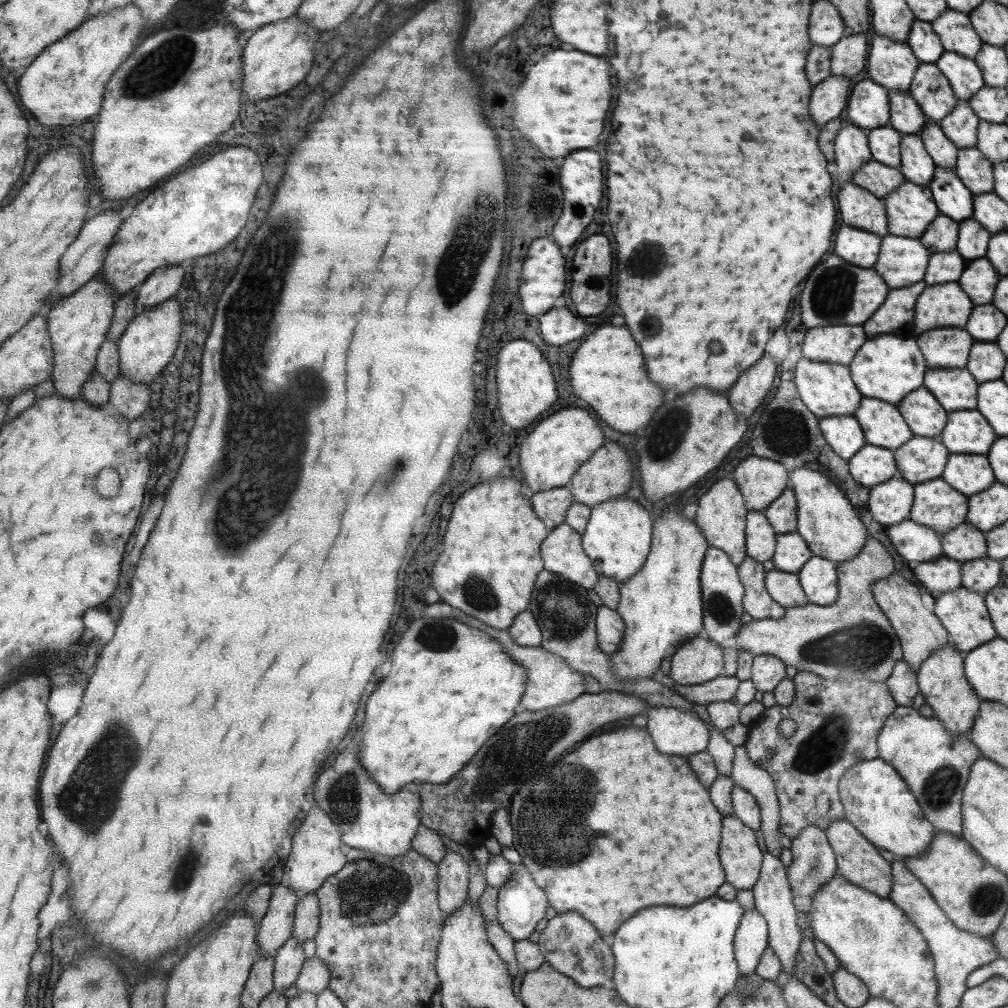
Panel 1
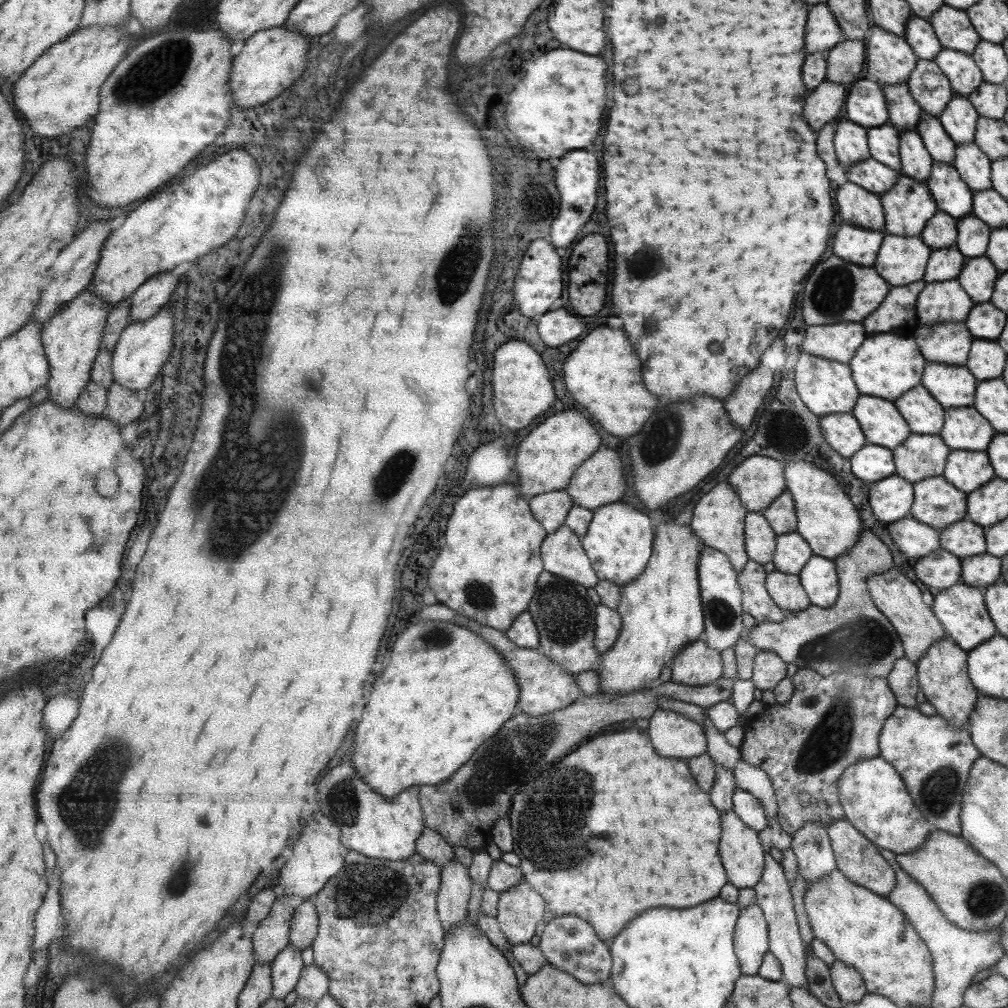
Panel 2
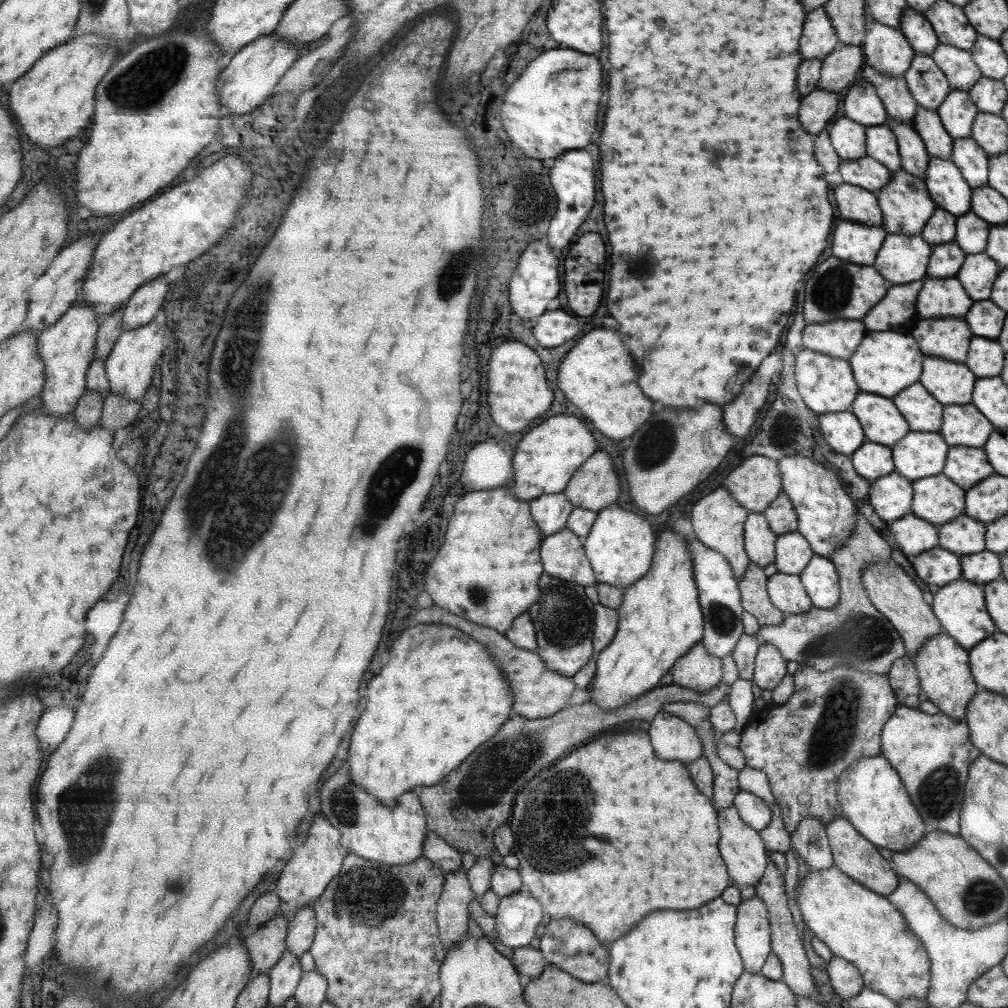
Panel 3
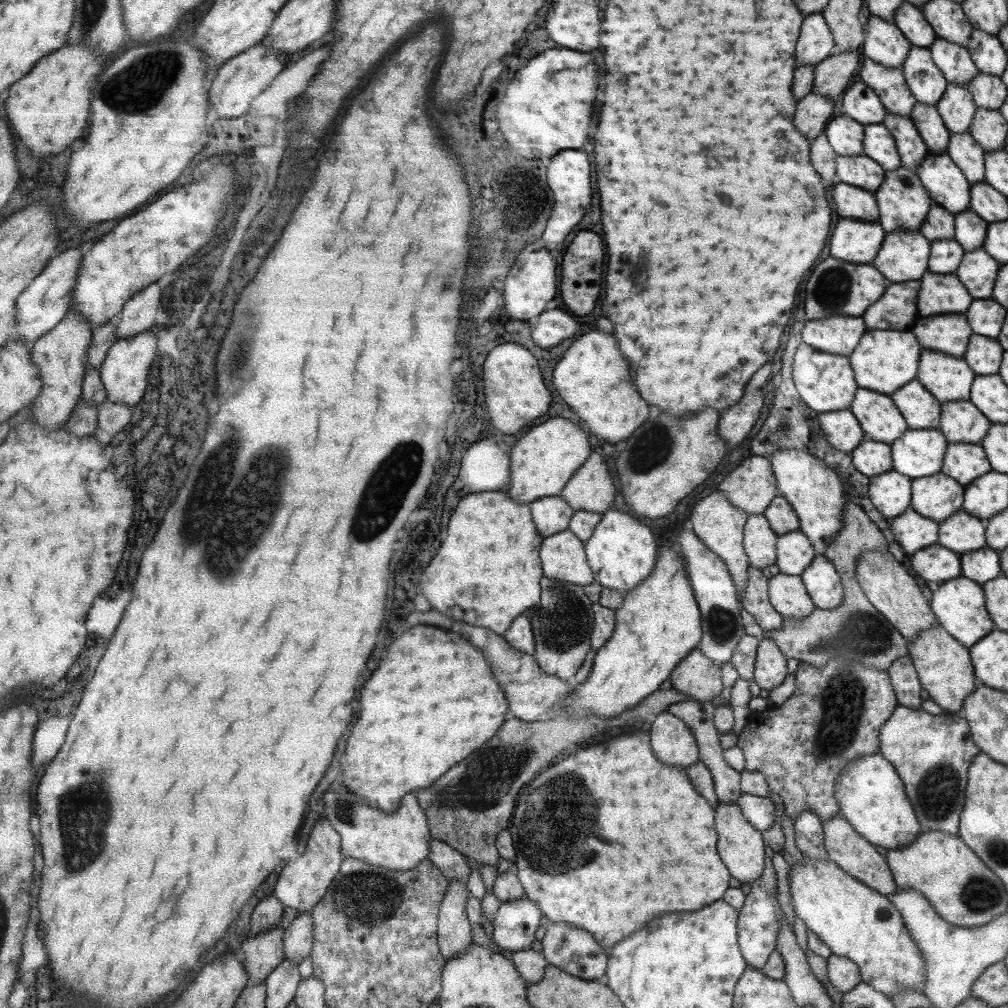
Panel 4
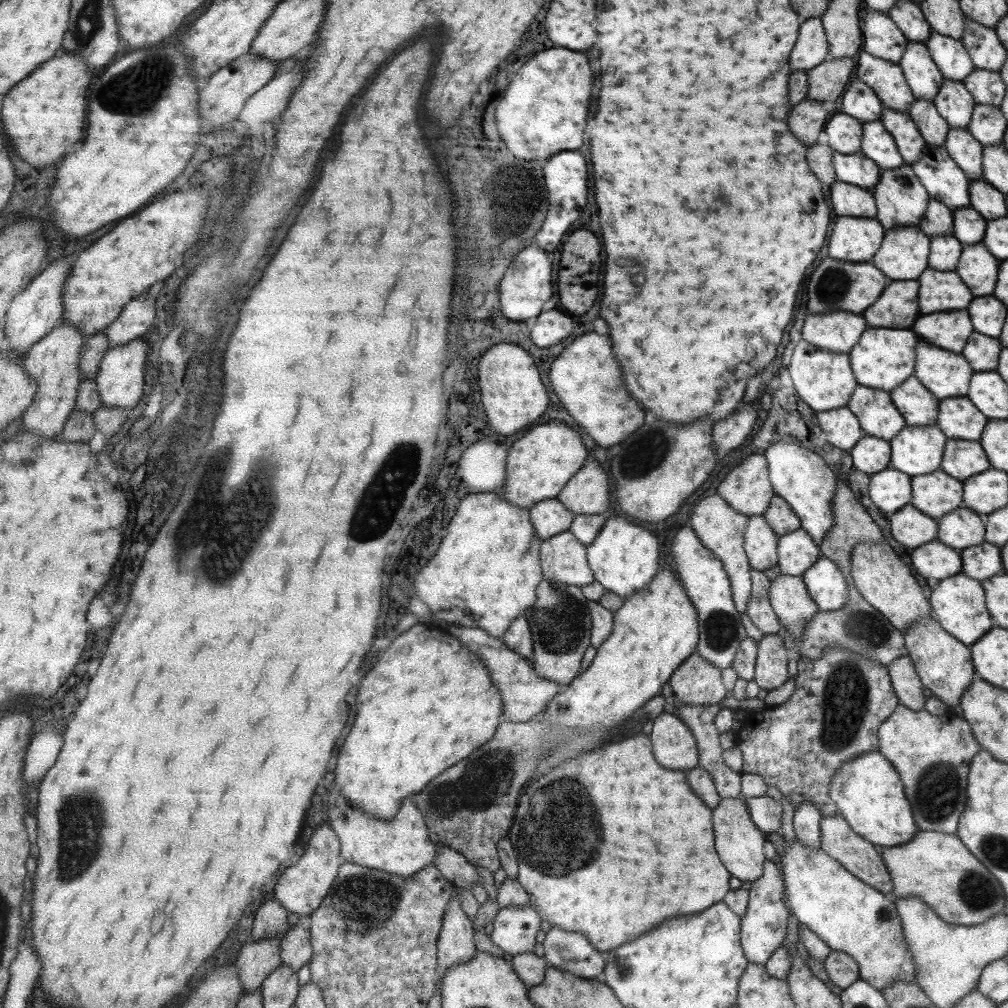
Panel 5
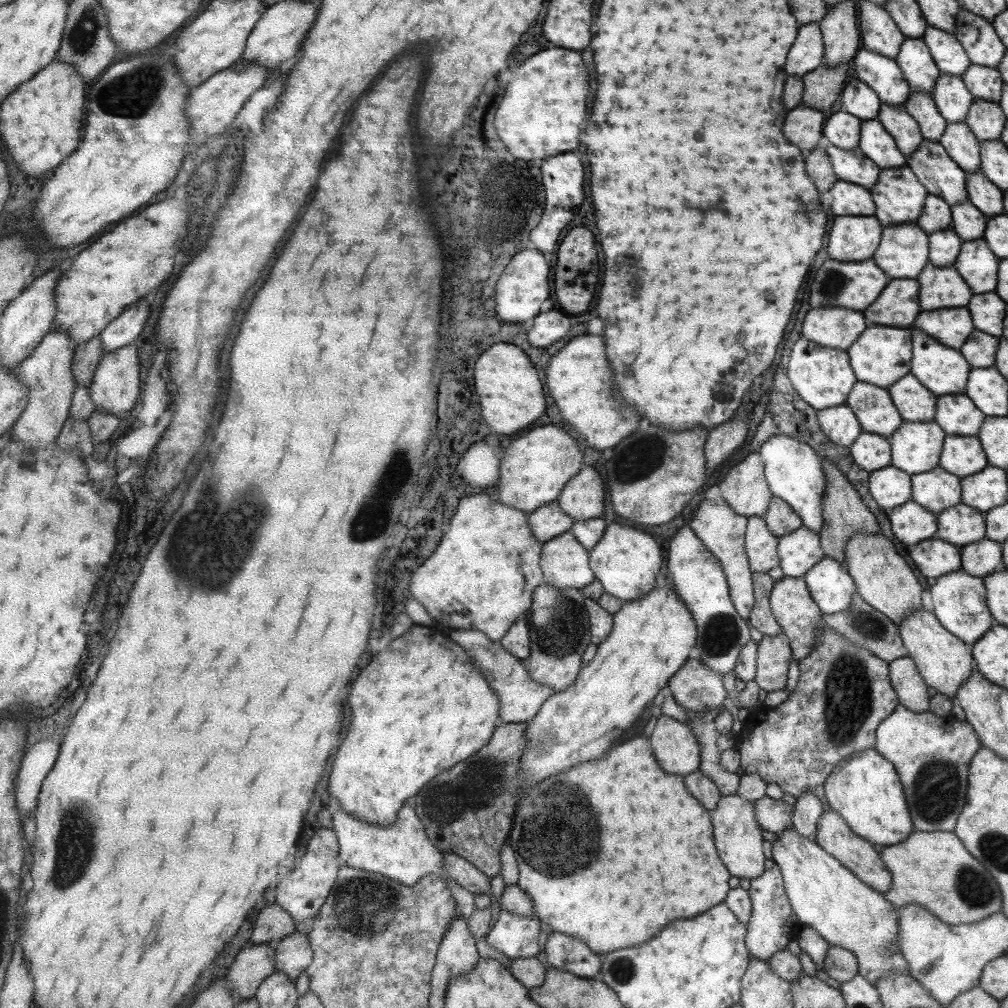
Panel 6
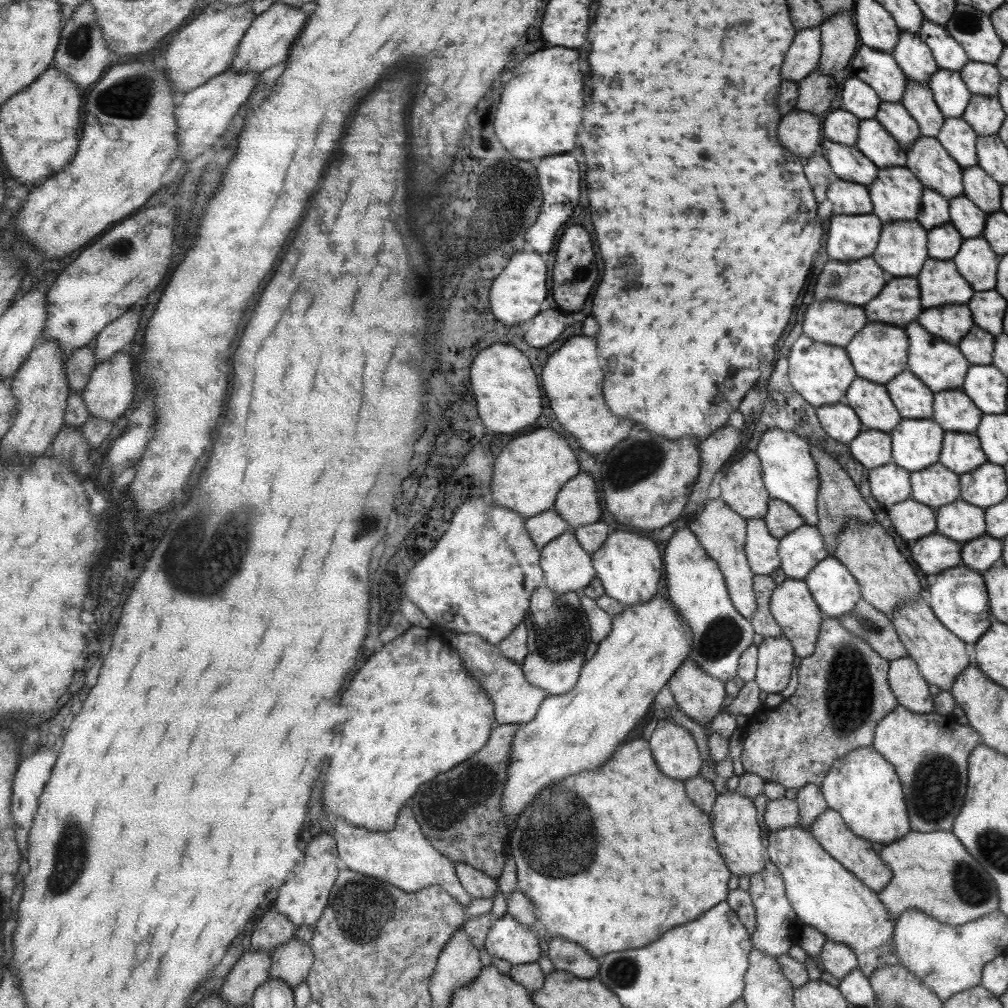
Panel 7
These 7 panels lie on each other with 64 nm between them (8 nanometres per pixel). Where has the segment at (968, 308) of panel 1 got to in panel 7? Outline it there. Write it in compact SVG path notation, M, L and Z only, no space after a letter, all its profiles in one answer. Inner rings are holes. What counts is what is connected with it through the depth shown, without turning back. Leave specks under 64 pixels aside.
M929 258L919 276L920 290L924 290L923 309L938 307L938 304L966 304L975 295L953 260Z

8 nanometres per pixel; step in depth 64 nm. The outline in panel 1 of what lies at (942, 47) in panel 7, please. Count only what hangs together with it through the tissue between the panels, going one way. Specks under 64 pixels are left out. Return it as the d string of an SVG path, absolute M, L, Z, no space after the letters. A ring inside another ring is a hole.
M945 52L935 65L946 76L952 91L960 101L970 100L986 85L983 72L975 59L954 52Z

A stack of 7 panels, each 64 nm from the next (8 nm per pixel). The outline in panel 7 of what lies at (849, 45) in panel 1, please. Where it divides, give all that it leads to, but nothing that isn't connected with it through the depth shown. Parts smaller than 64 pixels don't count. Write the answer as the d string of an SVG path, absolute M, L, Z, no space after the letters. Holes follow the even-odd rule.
M817 71L811 73L797 84L800 91L798 91L795 110L821 114L832 104L840 85L838 78L828 77Z

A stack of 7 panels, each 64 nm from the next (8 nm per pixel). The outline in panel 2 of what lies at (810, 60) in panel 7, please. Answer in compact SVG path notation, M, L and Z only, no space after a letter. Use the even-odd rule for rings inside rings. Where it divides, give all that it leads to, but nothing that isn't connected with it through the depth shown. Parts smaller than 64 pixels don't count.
M827 3L811 5L808 18L808 54L828 53L840 45L843 29Z

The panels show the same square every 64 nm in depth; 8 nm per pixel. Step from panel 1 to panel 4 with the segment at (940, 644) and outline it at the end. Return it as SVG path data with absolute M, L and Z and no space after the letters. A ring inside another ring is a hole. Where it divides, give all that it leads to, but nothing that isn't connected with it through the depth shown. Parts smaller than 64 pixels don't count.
M890 550L885 554L863 552L856 569L859 582L872 606L887 618L899 634L907 638L907 642L919 637L924 630L930 630L938 622L932 614L933 610L930 610L931 604L928 604L928 600L922 596L916 580L908 574L908 570L900 562L895 560Z

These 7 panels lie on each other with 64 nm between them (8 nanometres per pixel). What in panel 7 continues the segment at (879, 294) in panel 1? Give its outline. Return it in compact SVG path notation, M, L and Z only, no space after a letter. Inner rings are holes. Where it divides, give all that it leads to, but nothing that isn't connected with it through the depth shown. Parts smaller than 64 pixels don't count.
M872 257L848 262L830 260L818 276L814 294L816 300L832 298L863 307L880 294L886 278L886 272Z

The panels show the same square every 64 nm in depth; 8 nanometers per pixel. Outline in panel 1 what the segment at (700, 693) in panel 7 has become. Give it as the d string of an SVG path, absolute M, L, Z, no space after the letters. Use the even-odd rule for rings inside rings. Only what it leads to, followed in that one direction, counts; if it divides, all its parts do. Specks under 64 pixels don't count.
M697 635L671 656L669 676L681 685L699 685L718 678L724 670L723 646Z

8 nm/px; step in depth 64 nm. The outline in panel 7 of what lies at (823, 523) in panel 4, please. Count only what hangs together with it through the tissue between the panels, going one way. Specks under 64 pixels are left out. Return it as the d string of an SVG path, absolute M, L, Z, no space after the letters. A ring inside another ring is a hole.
M768 429L754 451L762 460L763 480L771 499L786 502L803 516L807 525L818 527L818 495L822 480L807 440L792 431Z

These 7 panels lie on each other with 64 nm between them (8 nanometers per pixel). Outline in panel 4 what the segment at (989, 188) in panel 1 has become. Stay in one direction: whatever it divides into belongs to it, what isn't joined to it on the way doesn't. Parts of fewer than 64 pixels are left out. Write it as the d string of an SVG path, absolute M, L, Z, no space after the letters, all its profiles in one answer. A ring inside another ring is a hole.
M970 132L951 135L950 145L946 152L962 168L968 182L972 185L986 182L986 152Z

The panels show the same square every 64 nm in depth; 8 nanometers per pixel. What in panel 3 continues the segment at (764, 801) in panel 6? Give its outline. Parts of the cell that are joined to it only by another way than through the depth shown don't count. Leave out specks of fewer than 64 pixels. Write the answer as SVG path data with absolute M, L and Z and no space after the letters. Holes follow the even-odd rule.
M741 790L736 794L734 807L739 810L743 821L756 830L762 831L771 824L773 814L770 807L763 798L758 798L755 794Z

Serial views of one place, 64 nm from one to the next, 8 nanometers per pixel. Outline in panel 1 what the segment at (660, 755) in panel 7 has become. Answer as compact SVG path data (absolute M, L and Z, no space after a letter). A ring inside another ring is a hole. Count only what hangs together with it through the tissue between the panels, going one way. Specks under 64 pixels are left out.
M672 706L651 707L646 710L648 730L656 738L656 746L664 754L689 757L707 750L710 726L692 710Z

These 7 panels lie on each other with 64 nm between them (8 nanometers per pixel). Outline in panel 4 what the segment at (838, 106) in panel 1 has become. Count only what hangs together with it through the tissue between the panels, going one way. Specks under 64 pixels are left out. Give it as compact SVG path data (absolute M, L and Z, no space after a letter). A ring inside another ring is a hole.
M811 92L799 100L796 110L796 126L808 139L814 141L822 135L828 120L832 118L832 101L821 94Z

